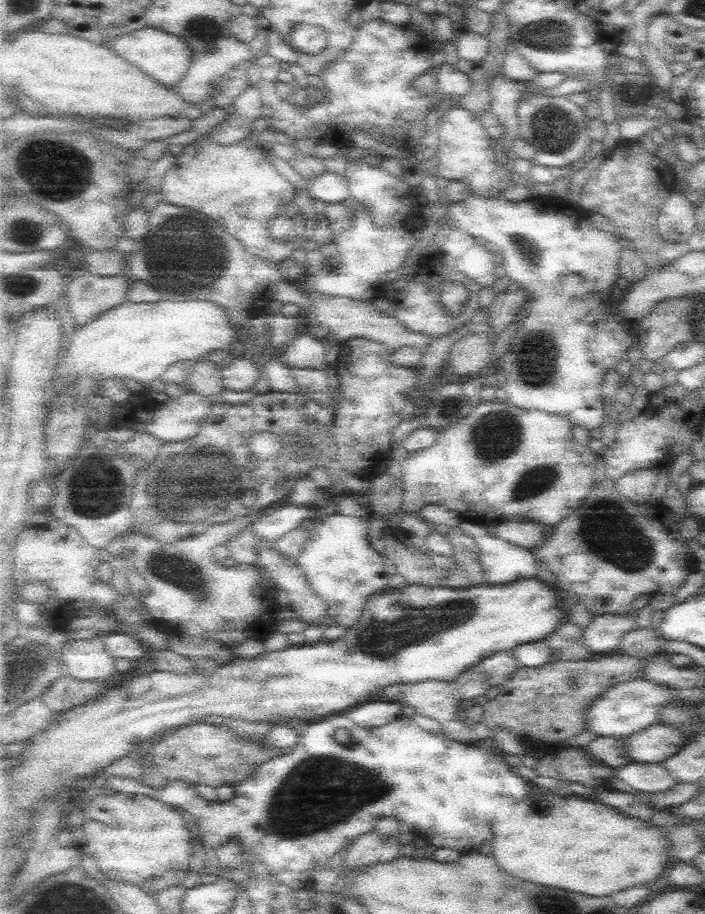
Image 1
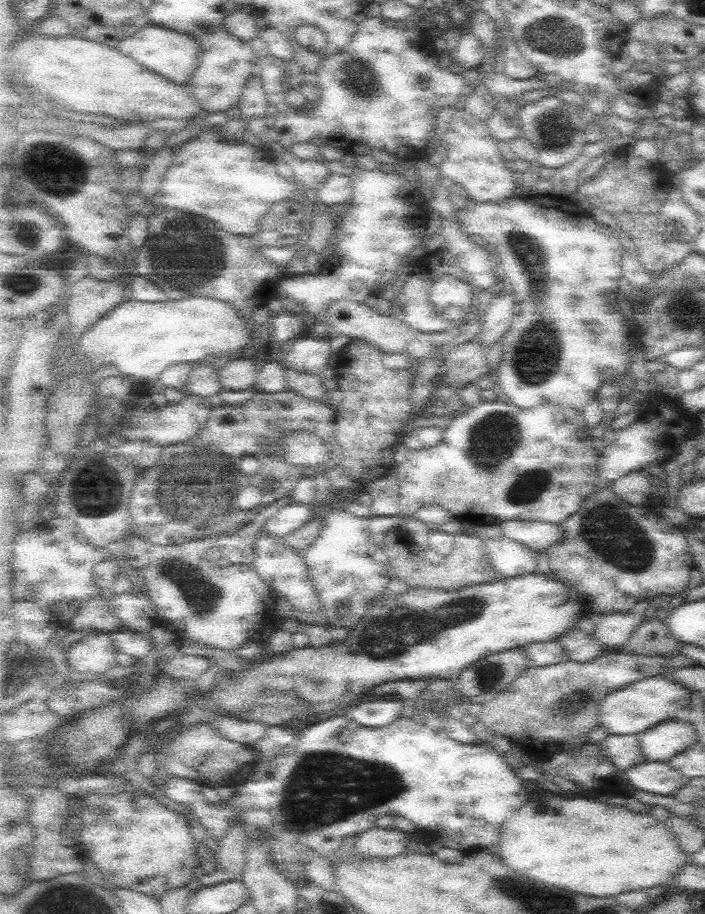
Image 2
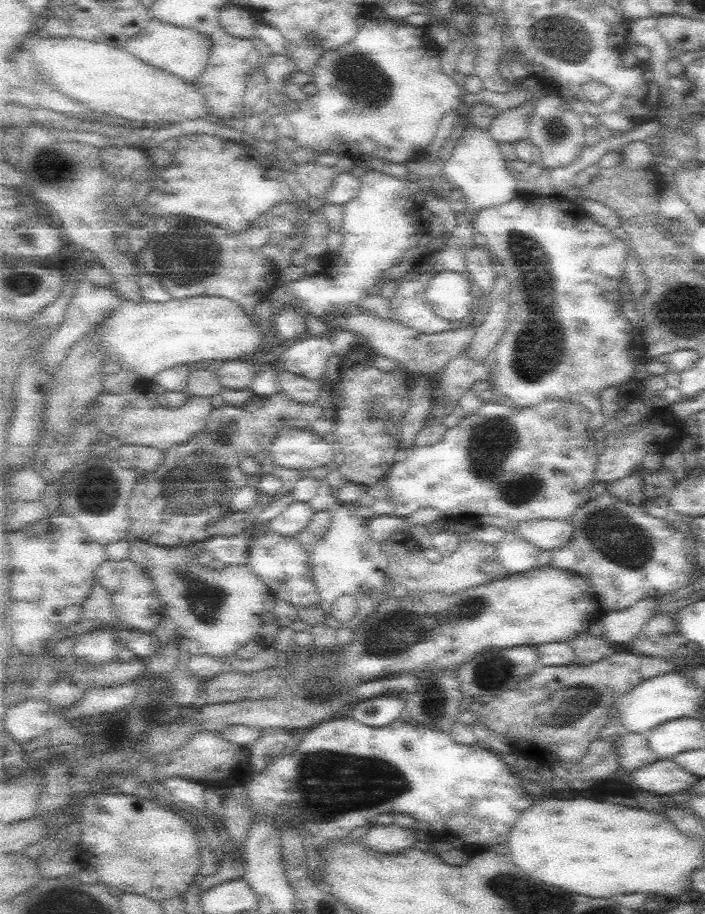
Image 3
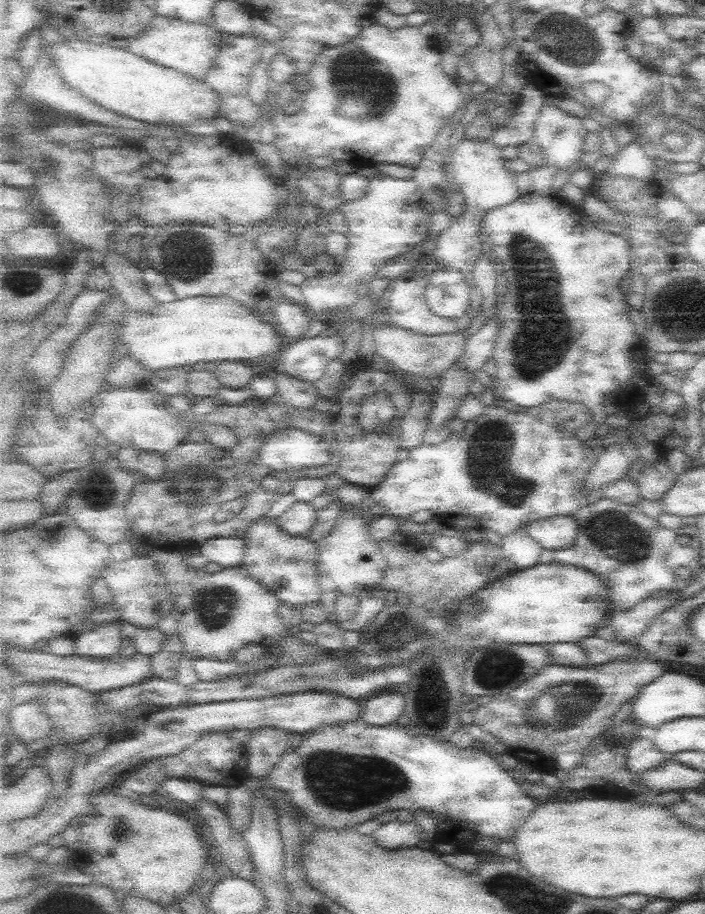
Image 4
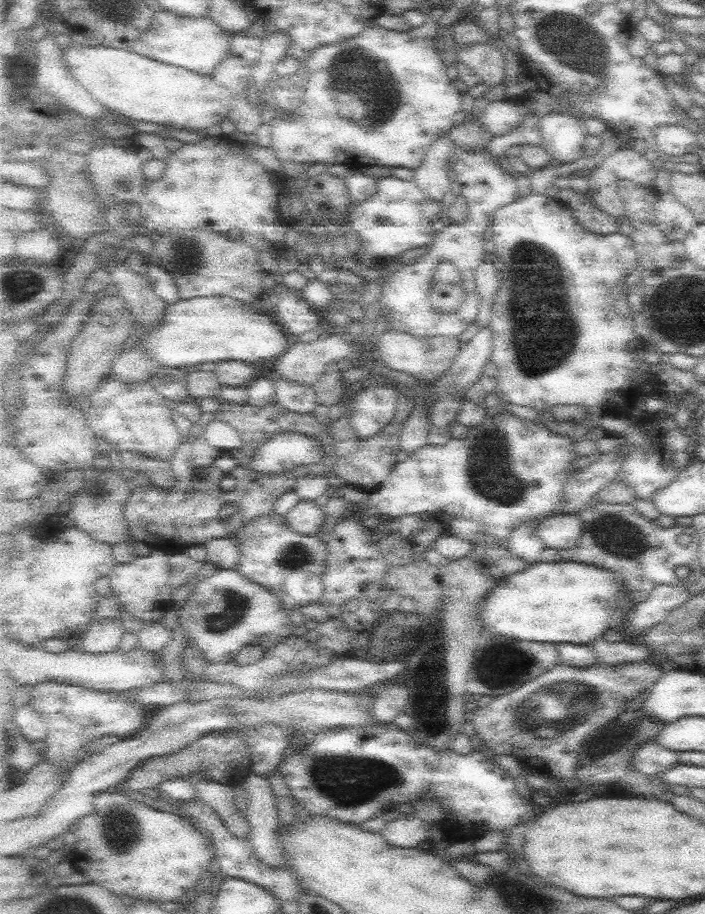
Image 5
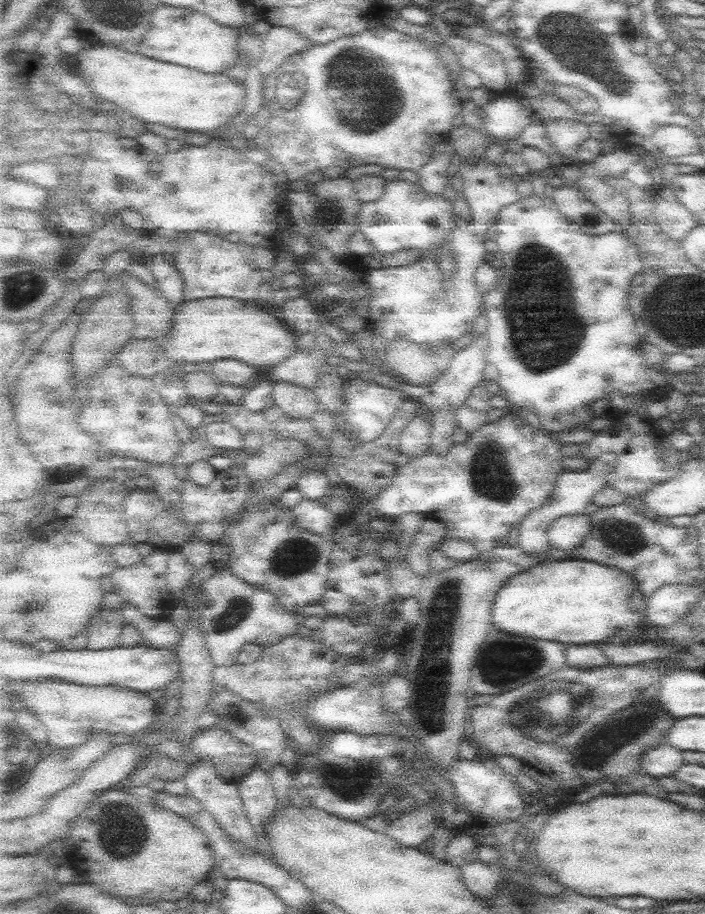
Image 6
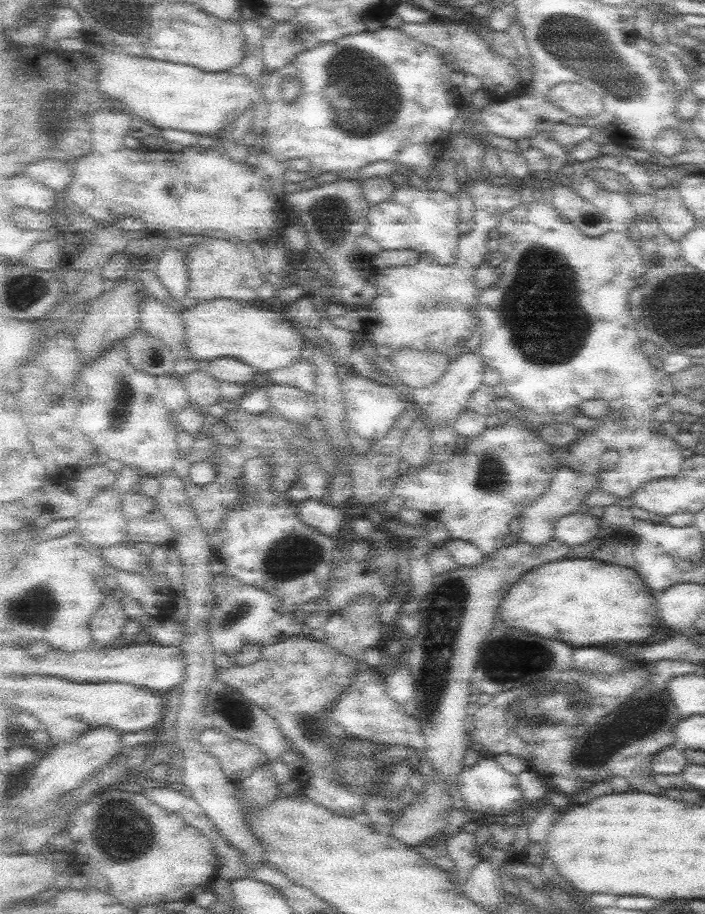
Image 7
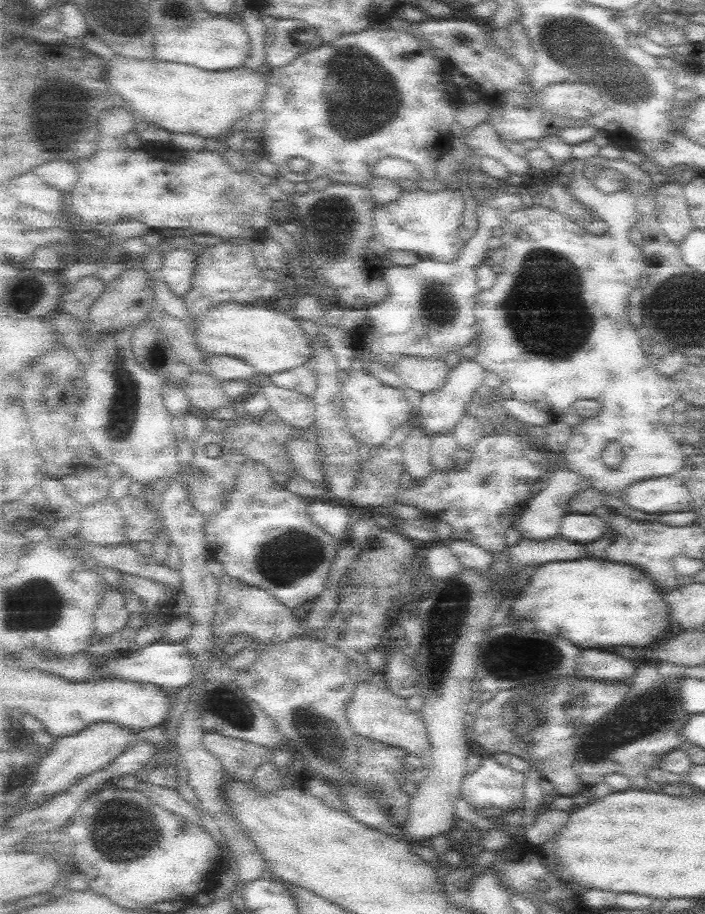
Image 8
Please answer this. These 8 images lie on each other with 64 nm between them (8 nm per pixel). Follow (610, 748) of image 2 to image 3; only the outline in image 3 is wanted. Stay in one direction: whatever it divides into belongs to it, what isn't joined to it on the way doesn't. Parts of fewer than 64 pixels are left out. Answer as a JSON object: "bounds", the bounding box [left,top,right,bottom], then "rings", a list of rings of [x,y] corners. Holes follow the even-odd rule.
{"bounds":[614,730,660,772],"rings":[[[652,730],[630,734],[624,732],[620,737],[616,737],[614,746],[618,752],[618,760],[626,772],[634,772],[660,759],[658,754],[648,746],[650,733]]]}

